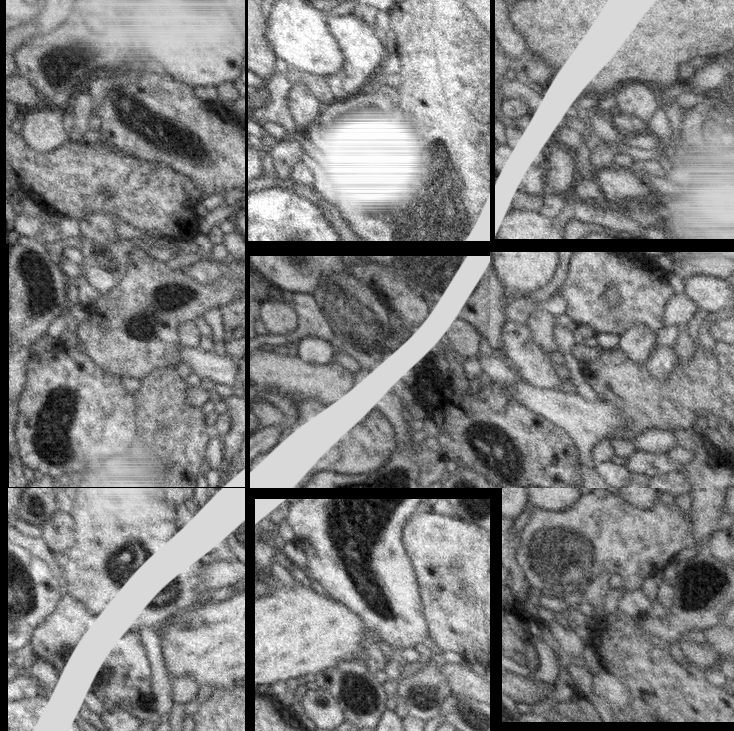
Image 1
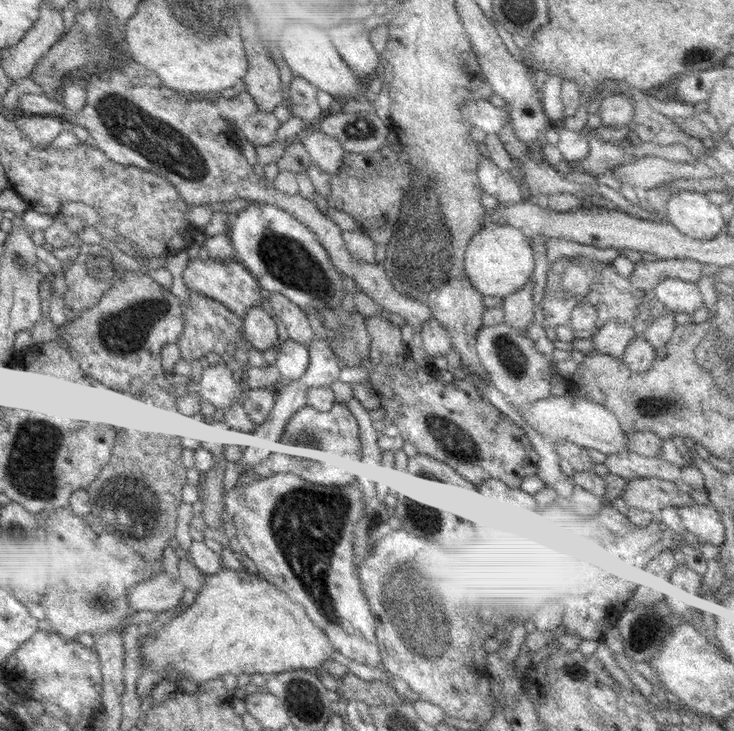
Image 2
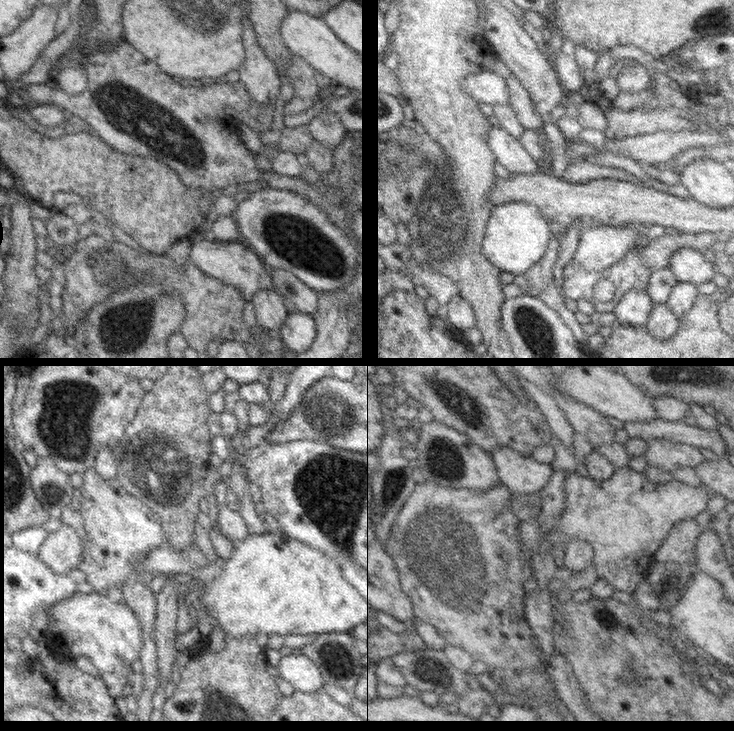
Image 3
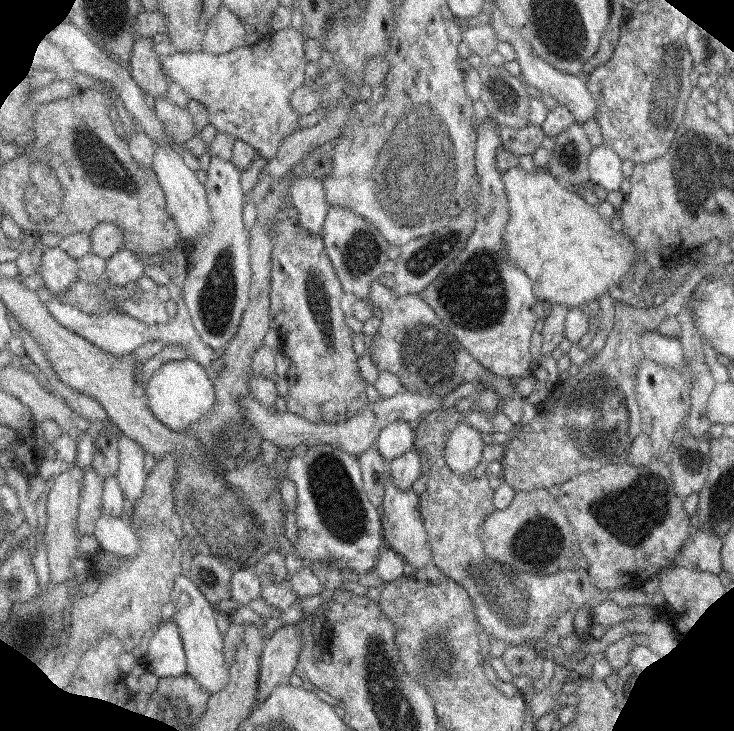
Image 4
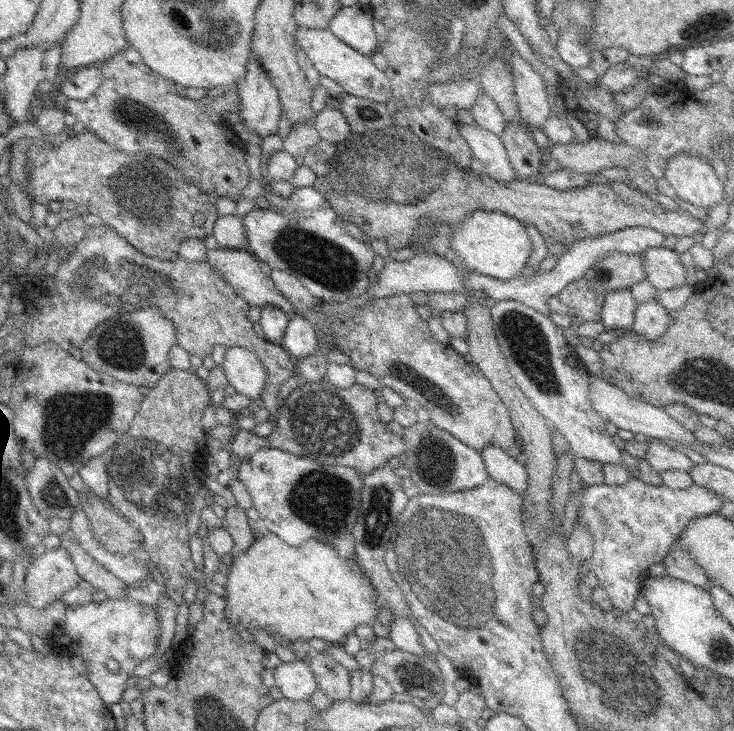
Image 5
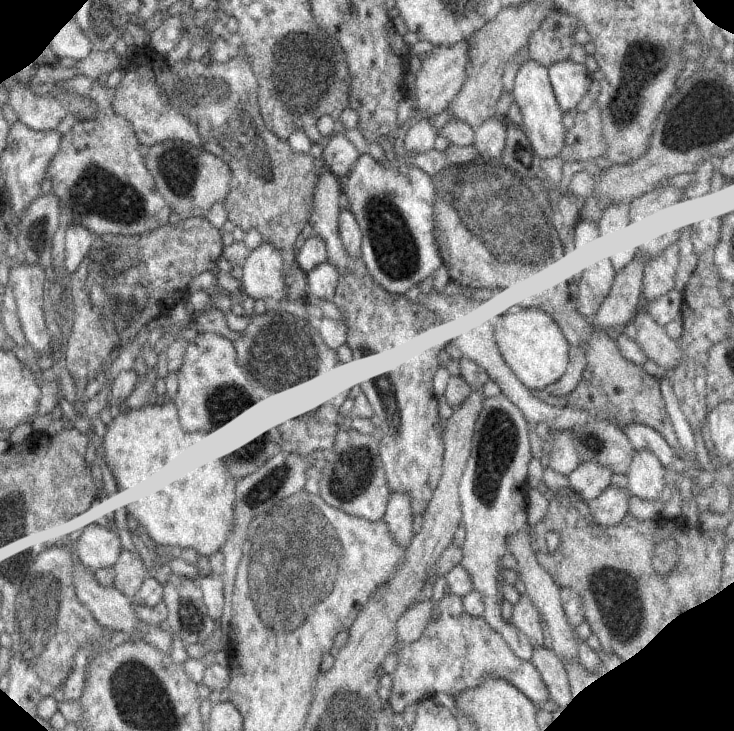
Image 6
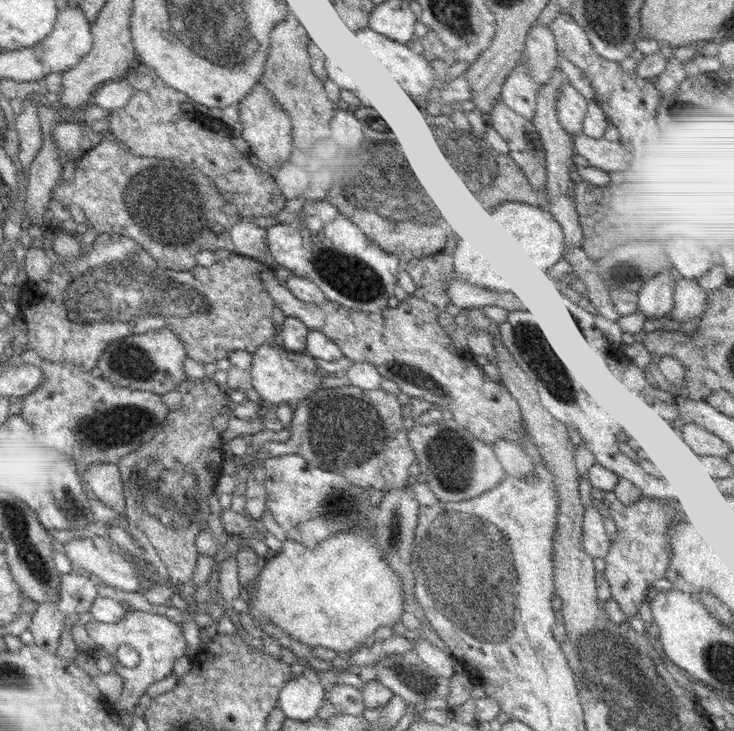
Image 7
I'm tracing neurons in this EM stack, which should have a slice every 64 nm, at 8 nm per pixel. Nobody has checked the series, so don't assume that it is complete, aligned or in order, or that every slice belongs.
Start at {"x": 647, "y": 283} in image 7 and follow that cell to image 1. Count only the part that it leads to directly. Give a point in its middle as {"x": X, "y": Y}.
{"x": 636, "y": 342}

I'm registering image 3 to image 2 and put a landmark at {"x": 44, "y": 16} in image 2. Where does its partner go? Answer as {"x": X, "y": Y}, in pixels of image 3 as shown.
{"x": 42, "y": 3}

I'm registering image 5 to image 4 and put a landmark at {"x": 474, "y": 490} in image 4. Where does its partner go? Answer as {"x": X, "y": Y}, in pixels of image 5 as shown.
{"x": 207, "y": 345}

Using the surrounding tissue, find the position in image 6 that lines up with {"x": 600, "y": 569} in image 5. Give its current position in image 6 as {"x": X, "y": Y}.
{"x": 403, "y": 664}

